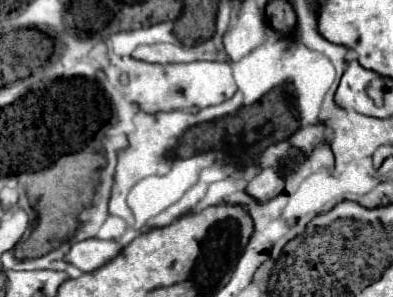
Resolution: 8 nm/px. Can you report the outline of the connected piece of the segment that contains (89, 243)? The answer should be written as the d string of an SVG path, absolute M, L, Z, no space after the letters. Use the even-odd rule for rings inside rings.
M85 239L71 247L71 251L67 253L67 261L73 263L75 267L79 267L81 271L89 273L89 271L103 267L111 259L115 259L121 249L123 249L123 245L119 245L115 241Z

